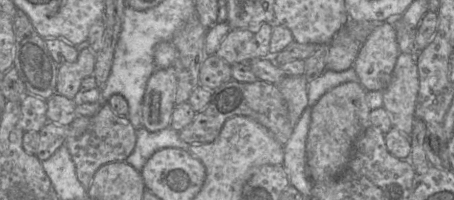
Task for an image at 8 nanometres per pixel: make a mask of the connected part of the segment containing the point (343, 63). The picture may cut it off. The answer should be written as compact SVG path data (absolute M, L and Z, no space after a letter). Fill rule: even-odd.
M345 27L340 29L328 45L326 70L342 72L353 67L360 47L361 45L350 36Z

